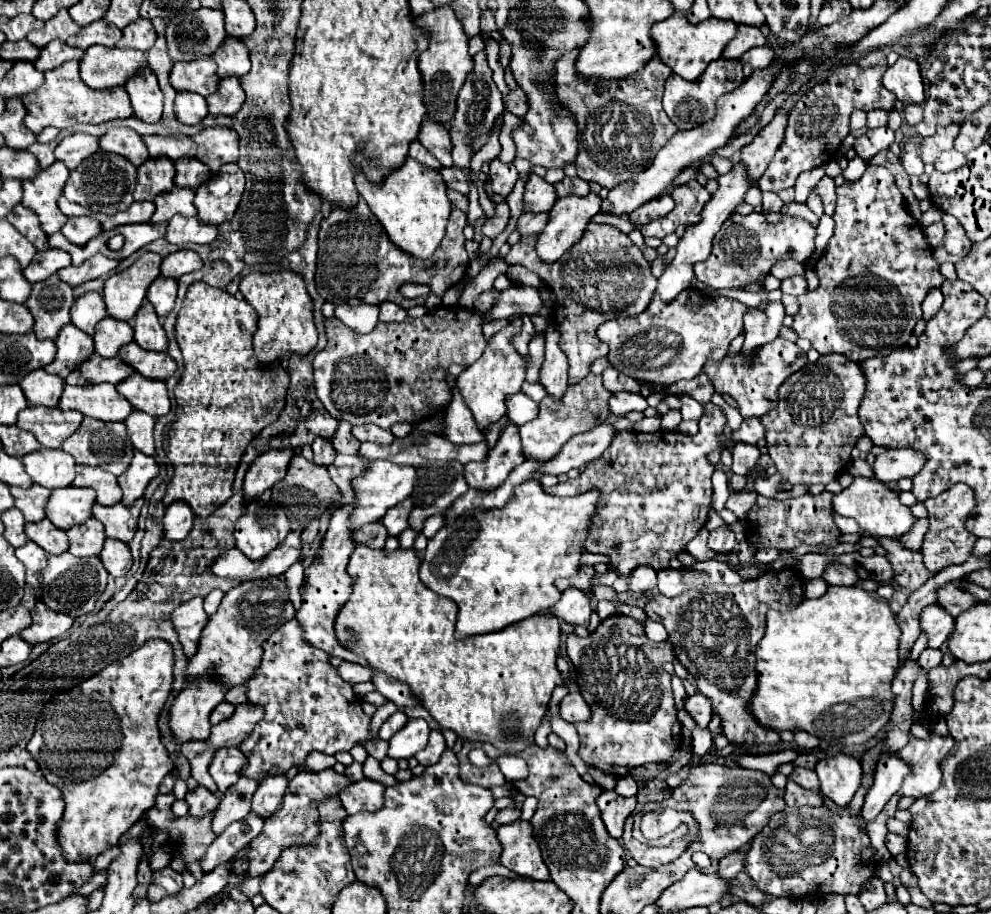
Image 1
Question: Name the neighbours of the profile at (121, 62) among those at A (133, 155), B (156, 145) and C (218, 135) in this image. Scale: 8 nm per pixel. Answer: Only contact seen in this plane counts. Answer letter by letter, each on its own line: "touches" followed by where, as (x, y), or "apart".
A: apart
B: apart
C: apart

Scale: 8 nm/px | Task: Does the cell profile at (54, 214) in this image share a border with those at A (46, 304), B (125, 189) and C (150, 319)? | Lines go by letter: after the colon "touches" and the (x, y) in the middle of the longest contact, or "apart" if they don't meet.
A: apart
B: touches (65, 182)
C: apart

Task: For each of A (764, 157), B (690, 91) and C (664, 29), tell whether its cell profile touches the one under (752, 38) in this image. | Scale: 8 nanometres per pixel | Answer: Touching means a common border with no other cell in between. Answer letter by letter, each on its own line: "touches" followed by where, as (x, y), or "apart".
A: apart
B: touches (730, 58)
C: touches (729, 40)

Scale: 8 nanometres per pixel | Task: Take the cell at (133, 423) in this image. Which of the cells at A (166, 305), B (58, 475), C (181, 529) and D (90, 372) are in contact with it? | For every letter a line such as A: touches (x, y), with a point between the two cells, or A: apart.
A: apart
B: apart
C: apart
D: apart

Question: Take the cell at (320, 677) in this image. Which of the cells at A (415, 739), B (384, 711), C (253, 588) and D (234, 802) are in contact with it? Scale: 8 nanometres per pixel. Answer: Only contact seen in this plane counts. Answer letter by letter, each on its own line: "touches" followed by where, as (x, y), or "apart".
A: touches (388, 748)
B: touches (370, 729)
C: touches (262, 649)
D: touches (249, 778)

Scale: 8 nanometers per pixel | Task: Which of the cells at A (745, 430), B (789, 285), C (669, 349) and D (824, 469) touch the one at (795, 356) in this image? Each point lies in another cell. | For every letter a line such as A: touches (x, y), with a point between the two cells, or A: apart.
A: touches (752, 416)
B: apart
C: touches (713, 360)
D: touches (779, 388)

